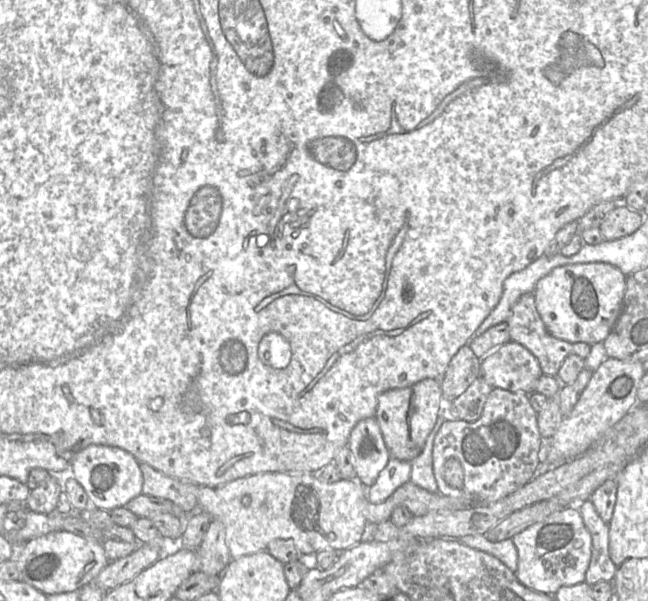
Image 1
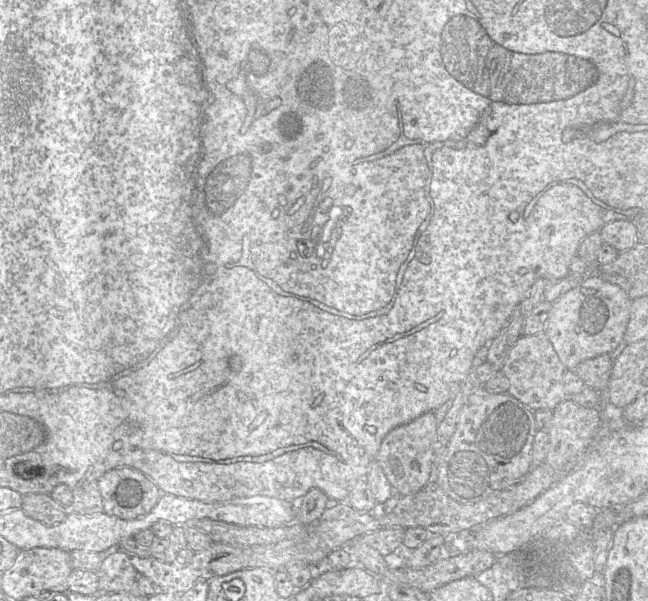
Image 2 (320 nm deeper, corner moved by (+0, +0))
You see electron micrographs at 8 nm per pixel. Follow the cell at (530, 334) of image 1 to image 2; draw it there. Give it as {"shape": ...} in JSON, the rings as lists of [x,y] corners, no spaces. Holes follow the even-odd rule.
{"shape":[[[611,354],[586,359],[573,369],[582,379],[585,386],[598,392],[607,390],[614,358]]]}

